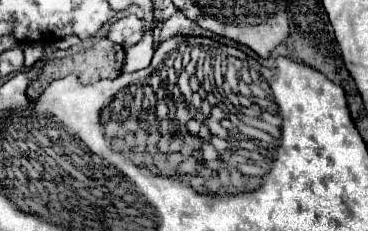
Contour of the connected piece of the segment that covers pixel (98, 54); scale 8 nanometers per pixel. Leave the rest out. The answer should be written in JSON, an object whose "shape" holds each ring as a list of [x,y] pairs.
{"shape":[[[101,38],[93,48],[89,50],[79,50],[71,56],[65,56],[65,58],[55,58],[51,62],[47,62],[47,66],[43,68],[41,76],[37,80],[33,80],[27,88],[27,98],[31,102],[37,102],[39,94],[43,94],[43,90],[53,82],[53,80],[59,80],[59,78],[65,78],[67,74],[75,74],[83,84],[91,84],[91,82],[97,82],[97,80],[115,80],[119,74],[121,74],[121,68],[123,68],[123,60],[125,60],[125,50],[123,46],[107,40],[107,38]]]}

